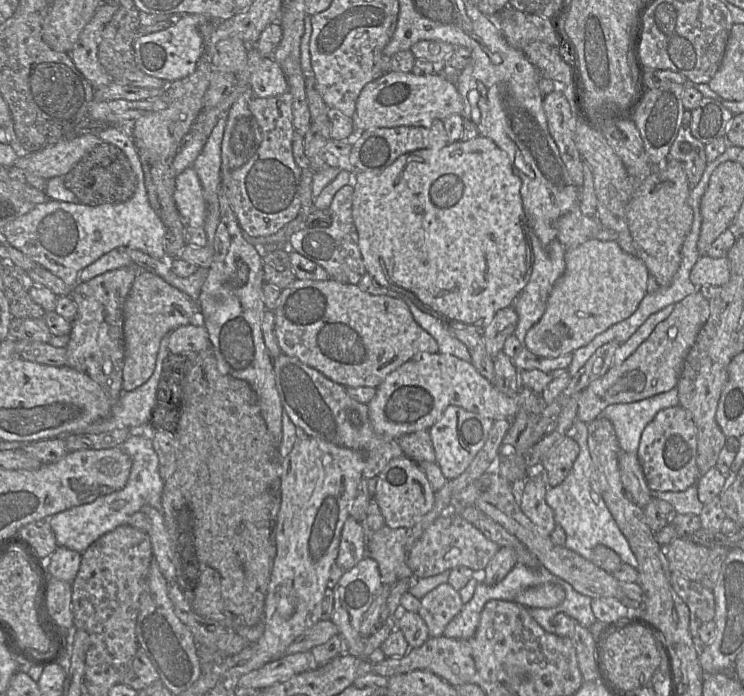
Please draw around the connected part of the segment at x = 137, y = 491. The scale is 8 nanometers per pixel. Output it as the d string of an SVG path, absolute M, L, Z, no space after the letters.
M147 428L132 432L121 445L121 449L132 459L126 485L121 490L98 497L89 504L72 507L51 516L49 523L58 546L64 546L81 554L102 535L126 525L129 517L141 511L144 506L162 510L161 499L165 481L159 474L159 460L152 445L151 433L148 433Z

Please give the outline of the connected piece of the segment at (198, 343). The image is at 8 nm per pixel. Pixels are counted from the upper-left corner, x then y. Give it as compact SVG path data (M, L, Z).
M192 322L173 330L168 342L168 350L173 354L198 353L209 348L209 334L201 322Z

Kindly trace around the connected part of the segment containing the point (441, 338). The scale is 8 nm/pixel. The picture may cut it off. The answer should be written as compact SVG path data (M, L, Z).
M388 290L387 295L406 302L417 324L437 341L439 352L451 354L471 362L471 356L467 347L453 335L450 328L442 321L420 310L408 297L401 293Z

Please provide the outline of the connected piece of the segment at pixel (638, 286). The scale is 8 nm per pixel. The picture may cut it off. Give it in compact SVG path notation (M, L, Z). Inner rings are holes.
M595 238L569 248L564 254L565 271L551 290L546 309L539 321L526 333L523 346L535 355L556 358L573 353L591 342L609 327L627 319L638 308L647 293L649 272L636 255L624 252L616 241L602 241Z

